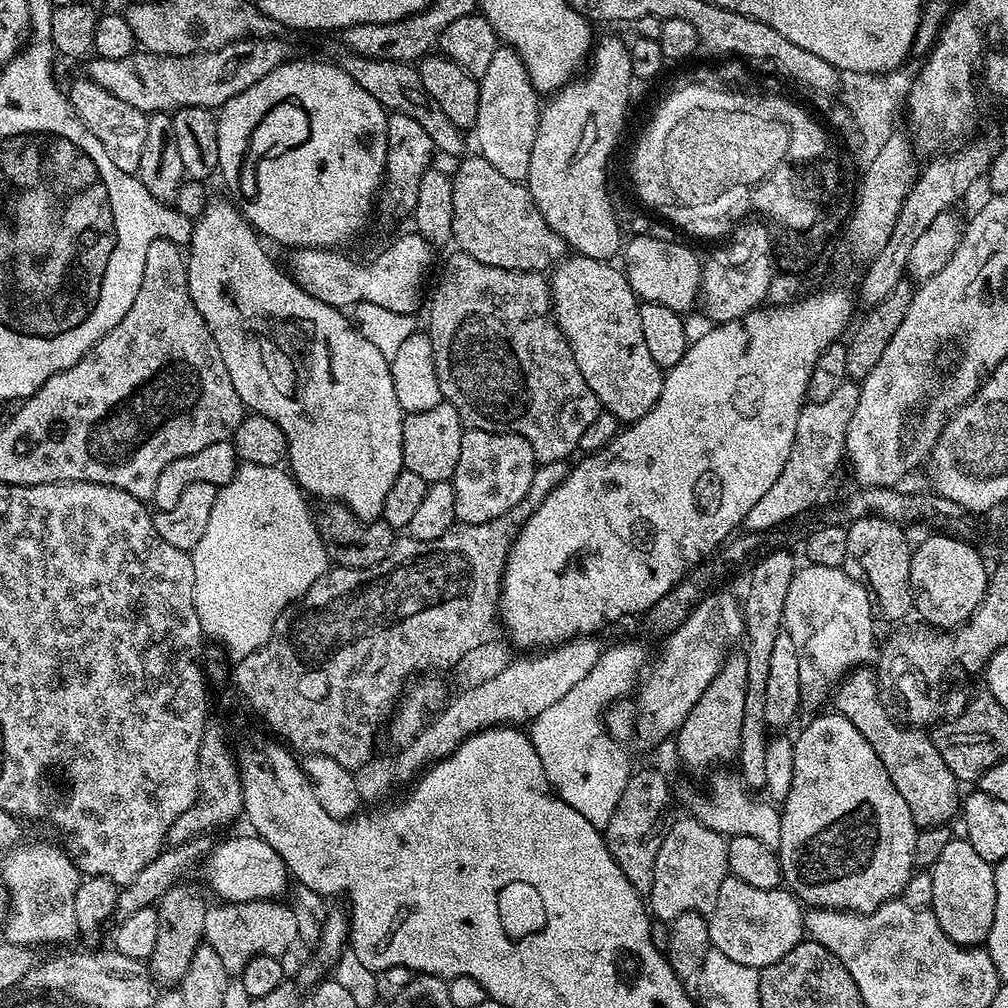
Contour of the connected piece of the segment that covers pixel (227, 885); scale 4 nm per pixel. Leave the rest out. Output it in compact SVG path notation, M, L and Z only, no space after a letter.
M255 834L236 836L233 840L224 840L211 849L206 857L208 869L204 876L208 884L217 892L221 901L230 904L254 902L255 900L275 900L283 897L290 888L290 873L284 860Z

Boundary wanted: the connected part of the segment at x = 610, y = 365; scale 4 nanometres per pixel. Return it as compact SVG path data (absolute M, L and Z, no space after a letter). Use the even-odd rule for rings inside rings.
M572 254L567 258L560 260L550 272L552 315L555 316L556 325L562 330L562 334L566 338L566 342L574 354L574 362L578 362L578 370L582 370L582 378L586 378L586 386L590 386L590 390L594 390L594 394L598 398L601 409L616 416L620 422L631 422L633 420L641 420L641 418L656 405L658 402L658 394L662 394L665 373L656 365L654 358L650 358L650 349L646 347L646 341L644 335L642 335L642 318L640 317L641 301L638 299L636 293L633 292L632 287L628 284L627 275L625 275L621 269L619 272L618 269L611 268L610 265L611 263L595 260L589 256L581 256L579 254Z

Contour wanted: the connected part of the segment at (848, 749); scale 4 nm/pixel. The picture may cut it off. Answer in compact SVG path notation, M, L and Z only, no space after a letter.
M842 715L816 716L795 737L794 748L794 782L790 786L790 794L783 797L780 808L780 821L782 822L782 838L778 855L780 869L784 875L784 884L797 900L812 908L839 908L841 912L873 912L878 910L888 900L897 899L903 893L907 882L914 873L912 855L915 850L916 833L918 831L914 818L910 814L910 806L902 799L902 794L890 782L890 774L886 774L886 766L882 766L882 758L874 754L874 746L858 734L858 729Z

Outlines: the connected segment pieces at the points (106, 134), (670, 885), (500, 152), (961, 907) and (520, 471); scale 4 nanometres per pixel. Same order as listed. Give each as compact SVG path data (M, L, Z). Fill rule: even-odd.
M81 78L72 89L69 87L66 95L72 102L77 118L88 127L90 134L94 134L94 138L98 138L98 142L102 142L102 146L106 146L106 154L110 154L114 166L123 172L139 173L148 116L129 103L122 102L122 98L114 98L102 90L102 86L87 78Z
M700 820L671 821L654 862L654 882L646 893L646 904L655 919L674 921L687 912L711 913L718 902L718 890L728 871L728 840L720 832L710 830Z
M498 46L494 50L494 58L490 62L486 74L478 77L480 93L478 94L478 116L474 127L476 144L479 155L484 156L491 166L506 178L517 181L527 181L530 170L530 150L534 150L534 138L540 125L540 114L542 111L542 100L535 86L530 82L530 74L522 62L516 49L507 46Z
M953 838L932 865L932 903L930 910L938 918L947 936L964 947L985 943L994 920L997 891L994 889L995 869L988 864L967 839ZM960 839L960 840L959 840Z
M468 428L458 450L458 466L452 475L456 518L462 524L490 522L518 506L534 482L538 461L530 442L513 432L487 432Z

